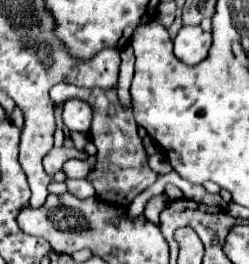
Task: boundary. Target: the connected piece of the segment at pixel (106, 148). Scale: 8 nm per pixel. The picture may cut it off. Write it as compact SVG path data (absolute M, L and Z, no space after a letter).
M60 83L50 89L50 97L56 104L76 97L90 103L90 107L94 109L94 125L90 131L90 139L98 149L98 159L96 159L94 171L88 173L86 179L92 183L92 187L96 189L96 195L102 201L112 203L116 207L128 207L136 195L146 191L158 179L158 175L148 167L148 155L142 149L142 139L138 137L138 131L136 131L138 127L136 127L132 109L120 107L116 87L104 91L104 89L82 89L76 85Z

